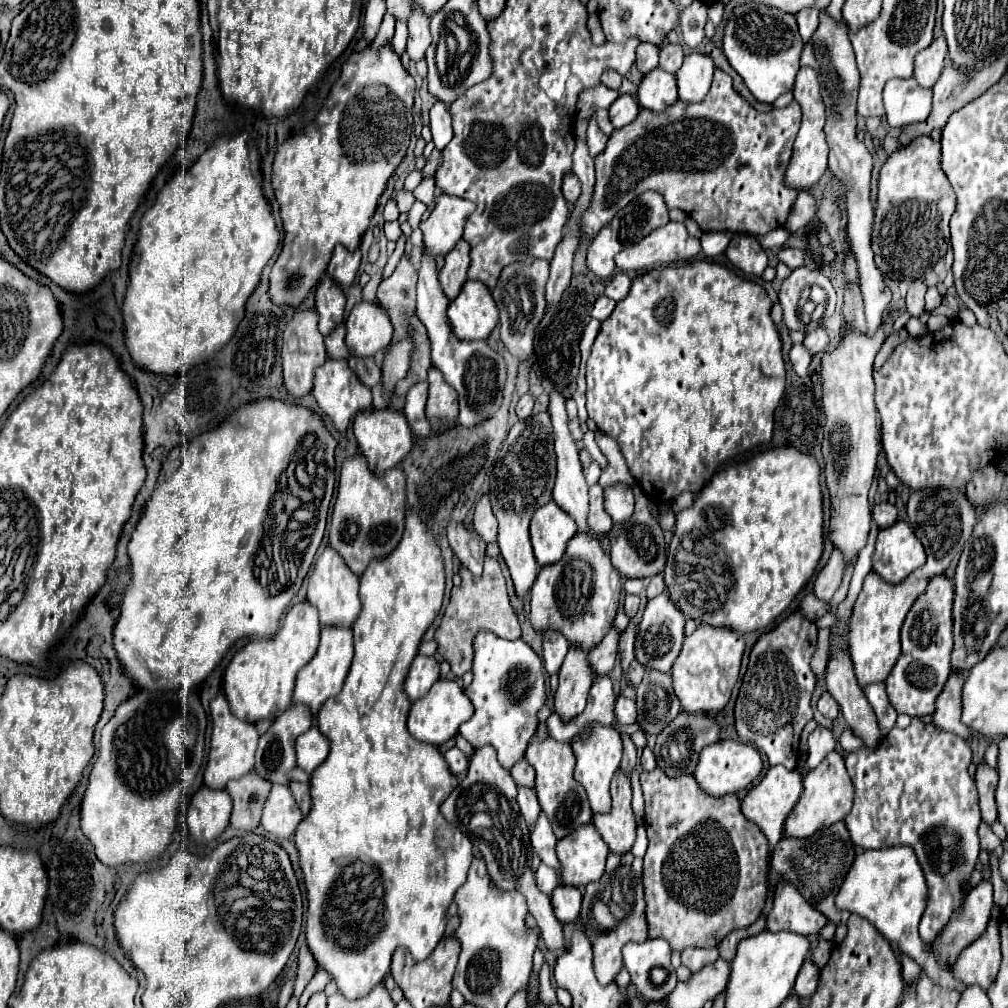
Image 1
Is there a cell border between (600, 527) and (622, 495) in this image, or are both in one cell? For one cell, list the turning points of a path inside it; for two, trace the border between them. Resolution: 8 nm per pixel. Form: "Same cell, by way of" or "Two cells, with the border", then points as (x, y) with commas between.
Two cells, with the border (604, 488), (605, 509), (606, 512), (609, 513), (609, 515), (611, 516), (611, 519), (613, 520), (614, 524)

